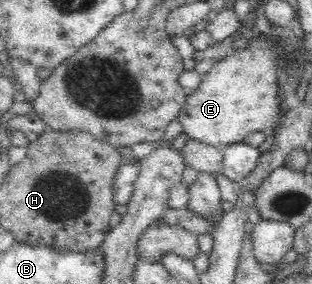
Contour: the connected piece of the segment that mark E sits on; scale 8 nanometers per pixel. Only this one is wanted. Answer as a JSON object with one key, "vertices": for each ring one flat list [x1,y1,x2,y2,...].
{"vertices":[[260,35,253,37,250,42,244,49,235,49,232,56,226,56,218,62,214,61,213,67,201,75,199,86,188,92,184,106,177,116,188,138,221,148,224,145,243,141,252,132,260,131,265,135,270,135,278,126,282,118,281,114,284,113,281,112,281,102,284,101,284,96,279,94,280,78,274,71,273,62,285,64,282,47,273,45,272,40,263,39]]}

